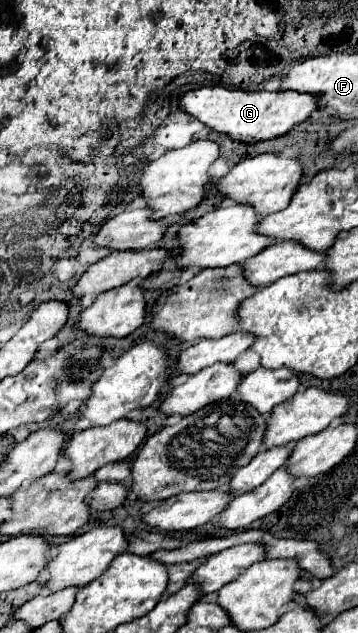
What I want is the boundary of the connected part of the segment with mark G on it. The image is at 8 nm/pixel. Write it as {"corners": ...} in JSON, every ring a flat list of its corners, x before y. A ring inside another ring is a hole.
{"corners":[[202,87,196,91,182,93,178,97,180,109,192,119,204,123,216,133,224,133,238,143,258,143,264,139,280,137,288,133,294,125,302,123,316,111,316,99,308,93,298,91,272,91,272,93,246,93,228,87]]}

